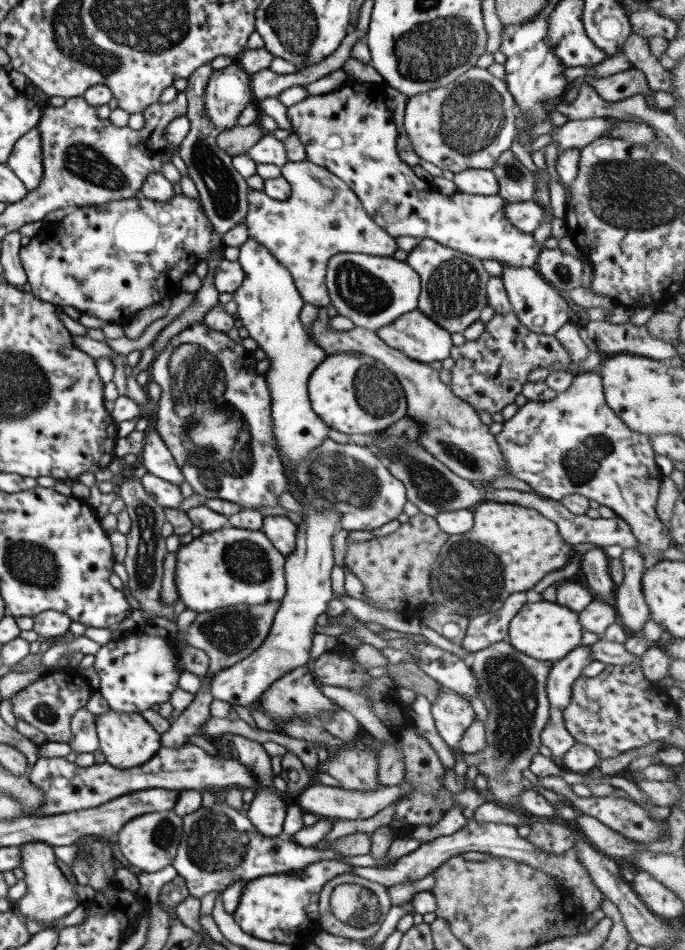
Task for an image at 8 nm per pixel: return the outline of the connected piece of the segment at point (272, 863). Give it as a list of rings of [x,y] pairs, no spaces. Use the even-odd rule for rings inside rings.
[[[226,802],[214,803],[210,808],[200,806],[196,812],[183,817],[182,840],[178,845],[176,858],[172,865],[177,874],[187,882],[189,896],[201,899],[213,890],[224,892],[226,887],[236,881],[251,881],[264,875],[287,874],[299,876],[310,864],[320,862],[324,858],[344,860],[350,866],[374,867],[378,860],[370,854],[364,856],[342,856],[337,852],[318,851],[296,844],[283,836],[266,838],[262,836],[250,818],[243,811],[228,806]]]

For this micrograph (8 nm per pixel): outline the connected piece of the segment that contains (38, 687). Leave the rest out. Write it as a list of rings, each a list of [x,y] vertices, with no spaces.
[[[74,667],[51,670],[44,678],[12,695],[12,712],[16,720],[22,719],[44,732],[46,741],[68,743],[73,737],[72,716],[86,706],[93,691],[85,676]]]

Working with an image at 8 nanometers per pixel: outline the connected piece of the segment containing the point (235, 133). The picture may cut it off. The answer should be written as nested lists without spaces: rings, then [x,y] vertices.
[[[257,123],[248,126],[234,126],[223,130],[217,137],[217,146],[230,157],[247,154],[266,135],[266,131]]]

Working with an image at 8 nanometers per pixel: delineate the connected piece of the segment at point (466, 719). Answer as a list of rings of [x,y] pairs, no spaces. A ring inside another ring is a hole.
[[[445,690],[431,700],[431,713],[436,730],[450,747],[458,747],[474,722],[474,709],[466,698]]]

